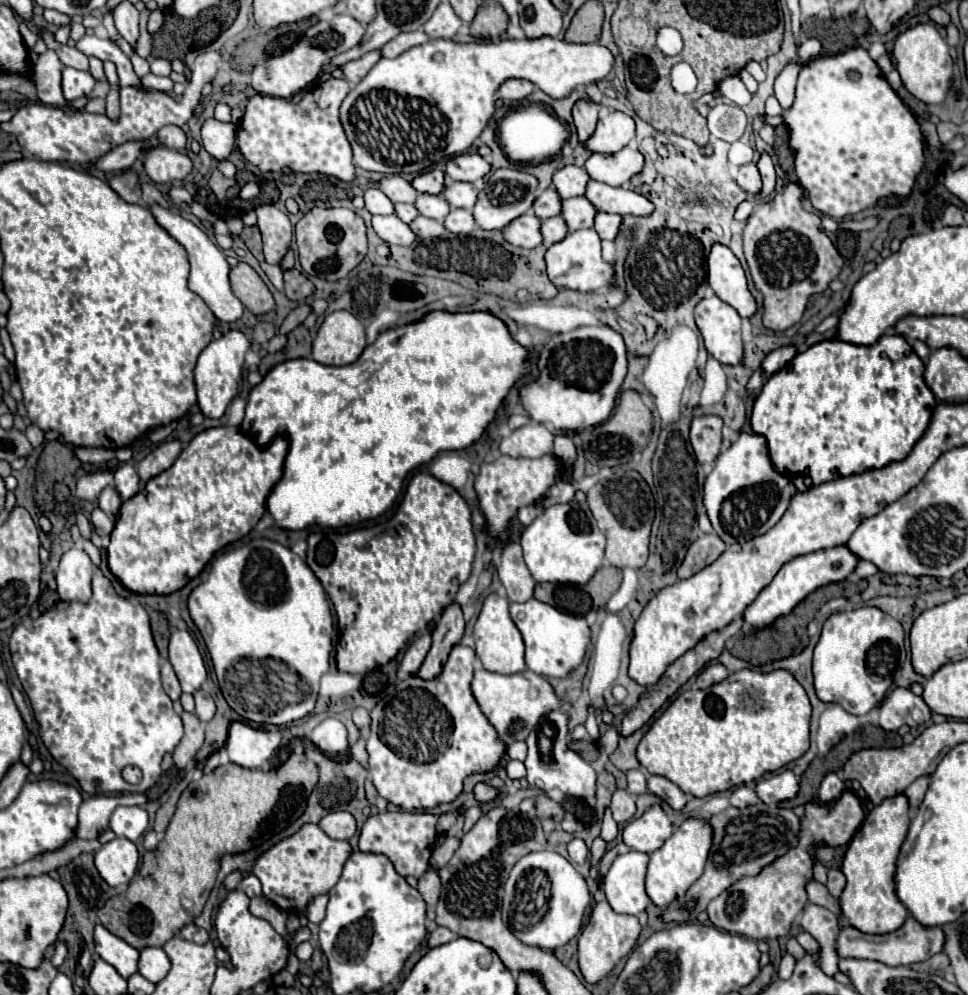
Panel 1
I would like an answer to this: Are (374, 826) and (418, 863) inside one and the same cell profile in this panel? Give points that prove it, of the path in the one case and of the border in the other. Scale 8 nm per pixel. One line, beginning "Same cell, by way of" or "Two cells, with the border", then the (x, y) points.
Same cell, by way of (395, 846)

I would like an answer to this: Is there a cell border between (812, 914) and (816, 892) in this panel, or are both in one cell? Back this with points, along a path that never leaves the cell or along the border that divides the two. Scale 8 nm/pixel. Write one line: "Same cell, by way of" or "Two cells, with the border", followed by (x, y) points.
Two cells, with the border (808, 902), (814, 903), (815, 905), (821, 905), (821, 907), (826, 907), (827, 909), (829, 909), (829, 911), (836, 913), (838, 916)

